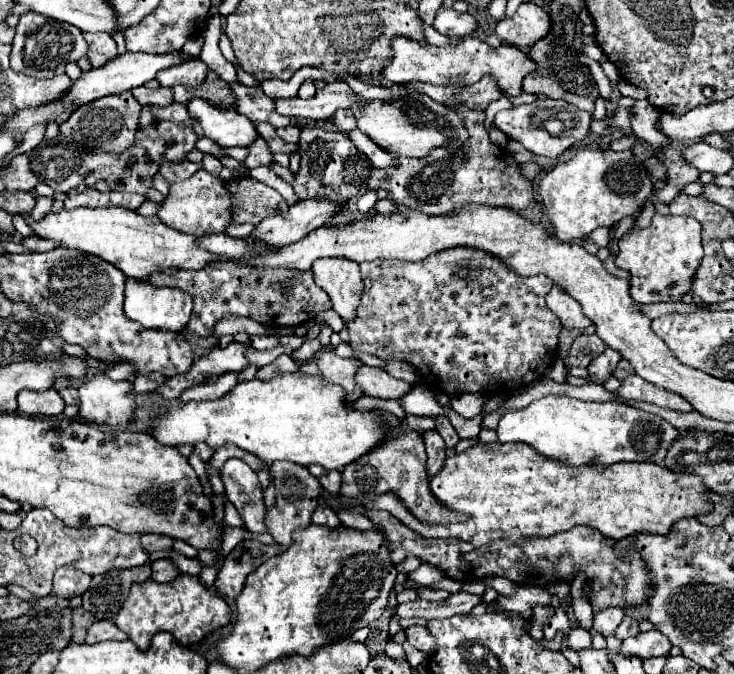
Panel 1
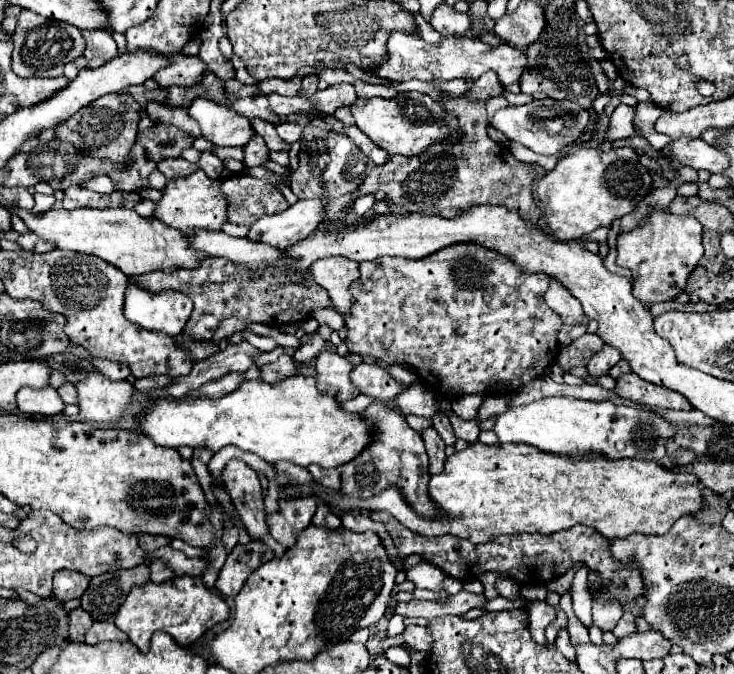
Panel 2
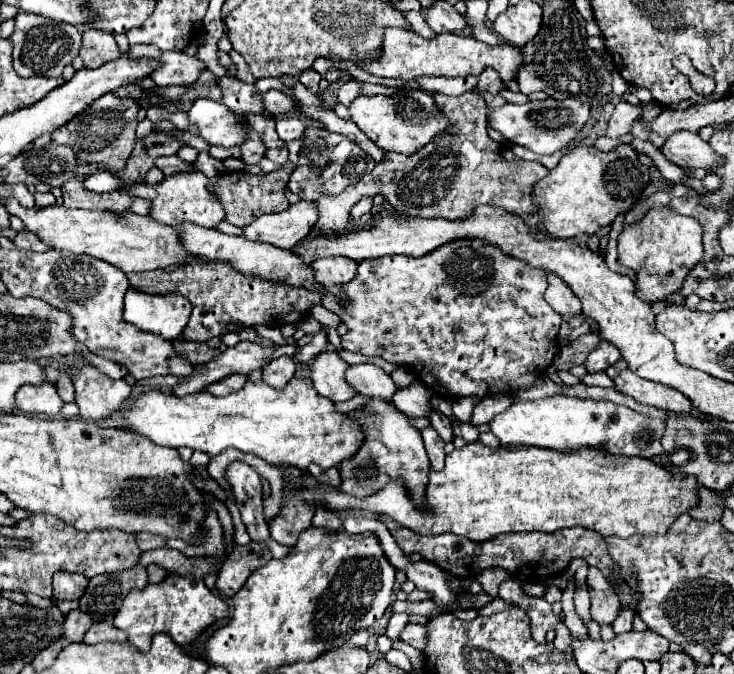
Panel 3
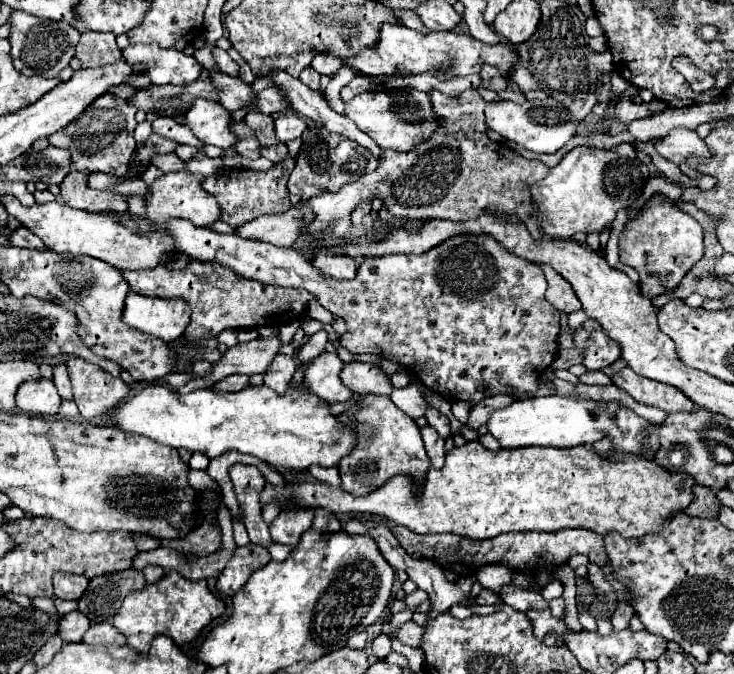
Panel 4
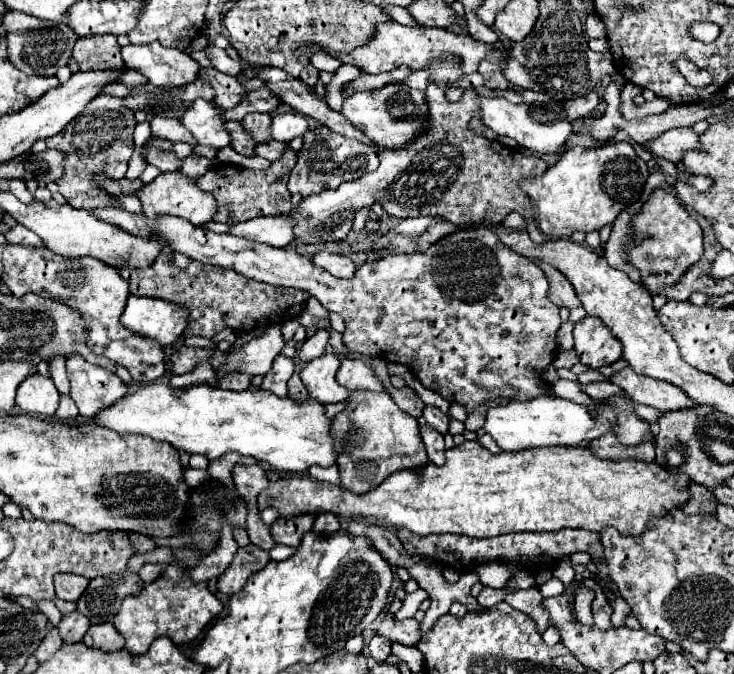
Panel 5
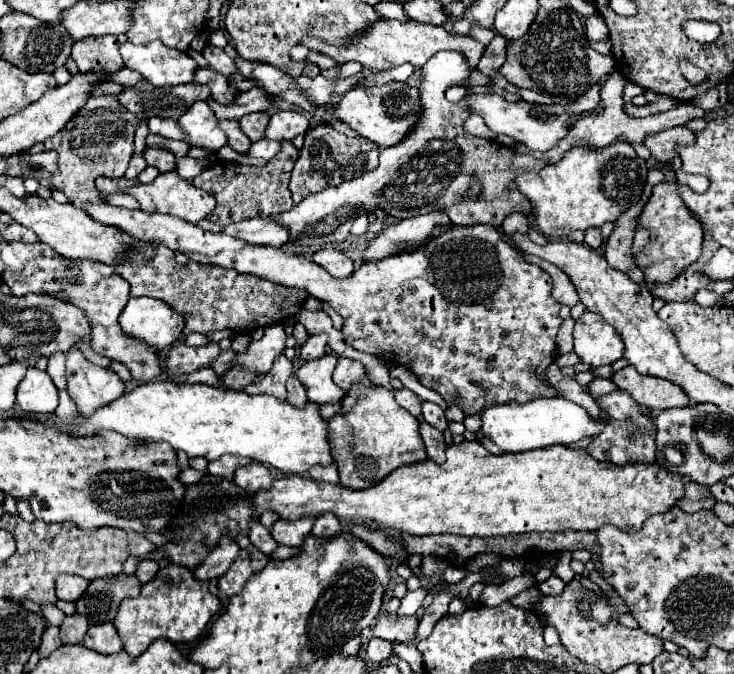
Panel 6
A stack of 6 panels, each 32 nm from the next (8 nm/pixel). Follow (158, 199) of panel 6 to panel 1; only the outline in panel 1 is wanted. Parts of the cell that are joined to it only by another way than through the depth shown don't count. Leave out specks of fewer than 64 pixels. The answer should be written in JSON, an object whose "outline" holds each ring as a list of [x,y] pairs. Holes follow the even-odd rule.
{"outline":[[[206,170],[196,172],[196,176],[170,184],[170,196],[164,198],[162,208],[158,210],[158,218],[164,220],[164,224],[188,232],[188,234],[220,234],[226,232],[226,228],[232,224],[232,196],[226,188],[226,182],[222,178],[212,176]]]}

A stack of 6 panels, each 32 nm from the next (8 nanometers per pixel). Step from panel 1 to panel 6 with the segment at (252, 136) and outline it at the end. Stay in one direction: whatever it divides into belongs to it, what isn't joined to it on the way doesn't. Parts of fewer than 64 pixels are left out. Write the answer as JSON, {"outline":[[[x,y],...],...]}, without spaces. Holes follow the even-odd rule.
{"outline":[[[196,100],[192,108],[180,116],[178,124],[182,130],[188,134],[188,144],[190,146],[202,146],[208,150],[220,150],[226,146],[228,136],[224,130],[218,126],[218,118],[204,100]]]}

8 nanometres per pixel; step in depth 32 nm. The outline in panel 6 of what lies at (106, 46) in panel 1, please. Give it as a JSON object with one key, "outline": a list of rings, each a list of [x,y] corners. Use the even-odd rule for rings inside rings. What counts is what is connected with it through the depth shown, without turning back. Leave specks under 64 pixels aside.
{"outline":[[[90,36],[82,38],[72,48],[72,58],[80,72],[112,74],[124,68],[116,36]]]}

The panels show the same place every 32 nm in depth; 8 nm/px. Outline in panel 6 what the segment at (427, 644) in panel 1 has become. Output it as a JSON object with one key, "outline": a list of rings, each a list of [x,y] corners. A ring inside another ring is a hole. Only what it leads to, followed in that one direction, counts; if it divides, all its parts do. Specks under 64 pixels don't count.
{"outline":[[[382,614],[378,618],[378,624],[374,626],[372,634],[380,636],[388,642],[398,642],[398,644],[408,644],[416,638],[416,628],[418,628],[418,620],[416,616],[408,616],[408,618],[400,618],[396,614]]]}

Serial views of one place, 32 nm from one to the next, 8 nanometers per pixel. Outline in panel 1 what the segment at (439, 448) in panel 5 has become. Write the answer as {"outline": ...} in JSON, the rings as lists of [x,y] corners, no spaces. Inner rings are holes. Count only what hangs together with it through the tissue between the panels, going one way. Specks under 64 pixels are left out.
{"outline":[[[428,430],[422,434],[424,438],[424,446],[426,446],[426,454],[428,454],[428,462],[426,462],[426,470],[430,476],[434,476],[436,472],[440,472],[446,456],[444,456],[444,440],[440,438],[440,434],[436,430]]]}

